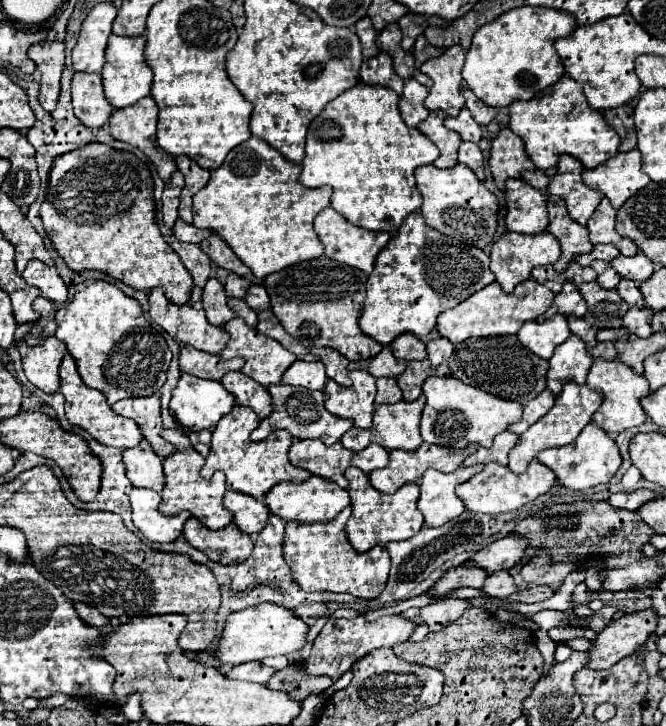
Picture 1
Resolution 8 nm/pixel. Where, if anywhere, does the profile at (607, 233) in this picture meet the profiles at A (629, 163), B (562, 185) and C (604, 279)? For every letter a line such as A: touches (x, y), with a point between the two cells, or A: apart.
A: touches (610, 203)
B: touches (594, 211)
C: apart

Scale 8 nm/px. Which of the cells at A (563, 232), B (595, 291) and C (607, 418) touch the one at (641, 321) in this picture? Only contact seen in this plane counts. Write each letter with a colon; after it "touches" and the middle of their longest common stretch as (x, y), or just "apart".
A: apart
B: touches (623, 317)
C: apart

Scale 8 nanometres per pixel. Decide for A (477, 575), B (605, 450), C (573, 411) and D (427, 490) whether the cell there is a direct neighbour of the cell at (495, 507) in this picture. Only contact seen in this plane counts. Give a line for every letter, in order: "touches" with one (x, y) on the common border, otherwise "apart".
A: apart
B: touches (547, 467)
C: touches (520, 473)
D: touches (462, 483)

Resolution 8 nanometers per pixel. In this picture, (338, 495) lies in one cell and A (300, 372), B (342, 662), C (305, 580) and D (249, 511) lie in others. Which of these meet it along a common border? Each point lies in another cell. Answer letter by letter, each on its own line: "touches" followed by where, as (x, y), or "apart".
A: apart
B: apart
C: touches (320, 521)
D: touches (266, 506)

